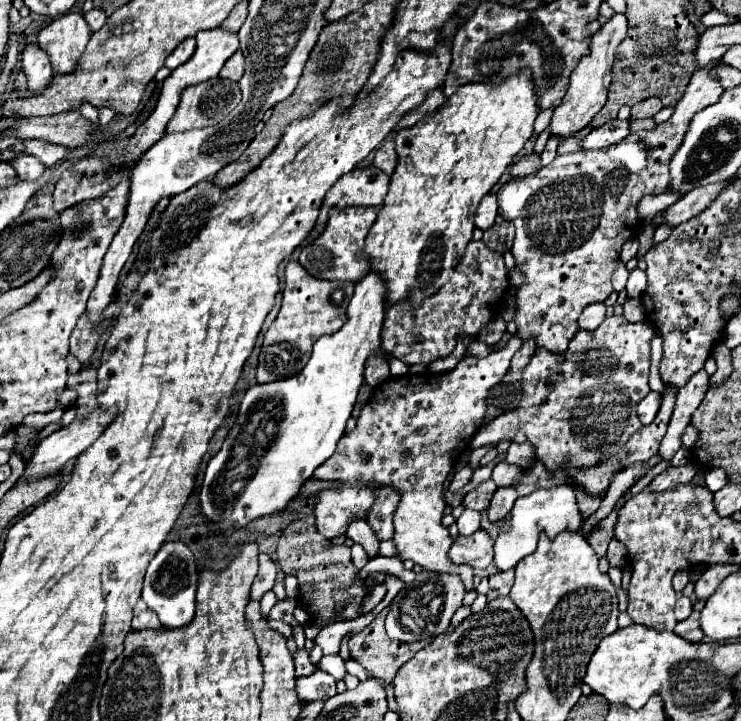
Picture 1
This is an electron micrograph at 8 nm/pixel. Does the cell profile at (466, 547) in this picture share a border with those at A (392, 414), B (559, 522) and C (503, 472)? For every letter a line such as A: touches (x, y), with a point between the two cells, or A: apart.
A: touches (455, 562)
B: touches (493, 550)
C: apart

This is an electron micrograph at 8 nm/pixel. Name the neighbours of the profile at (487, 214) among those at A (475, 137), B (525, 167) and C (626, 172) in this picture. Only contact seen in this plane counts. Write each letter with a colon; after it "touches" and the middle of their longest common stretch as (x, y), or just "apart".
A: touches (477, 208)
B: apart
C: touches (497, 203)

